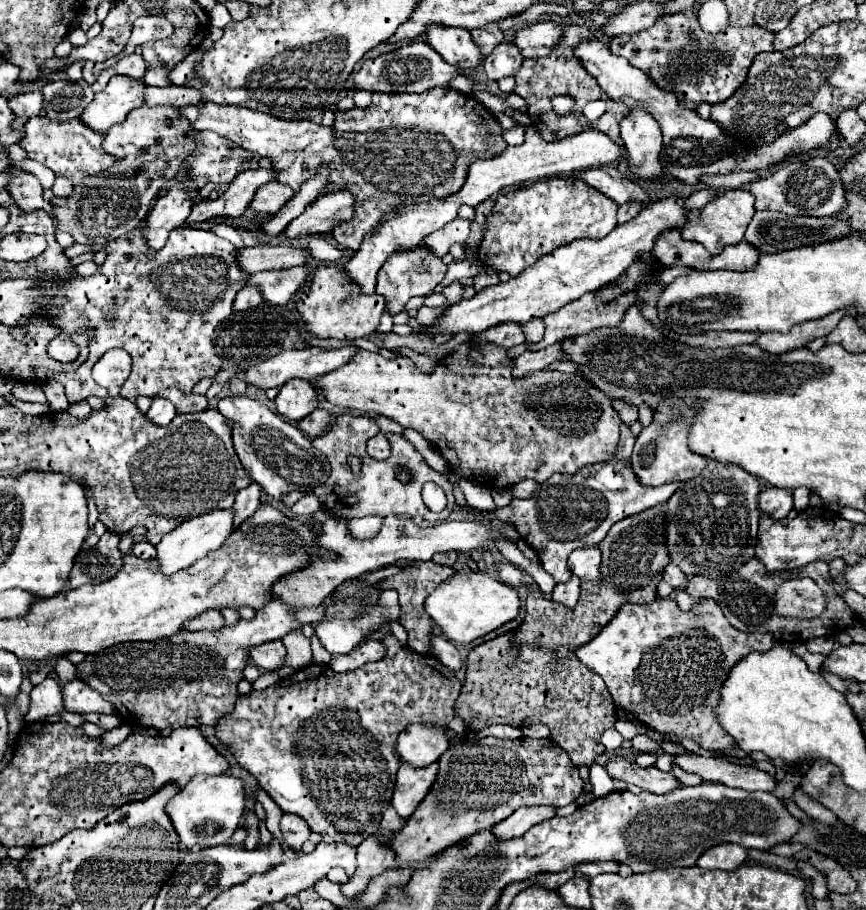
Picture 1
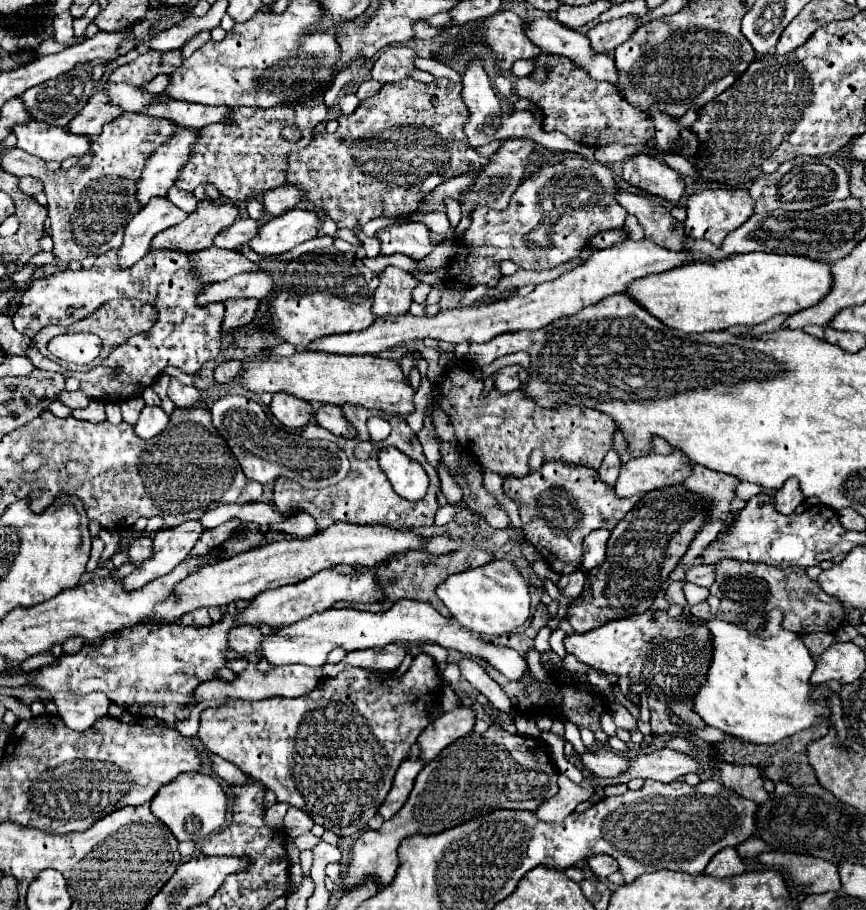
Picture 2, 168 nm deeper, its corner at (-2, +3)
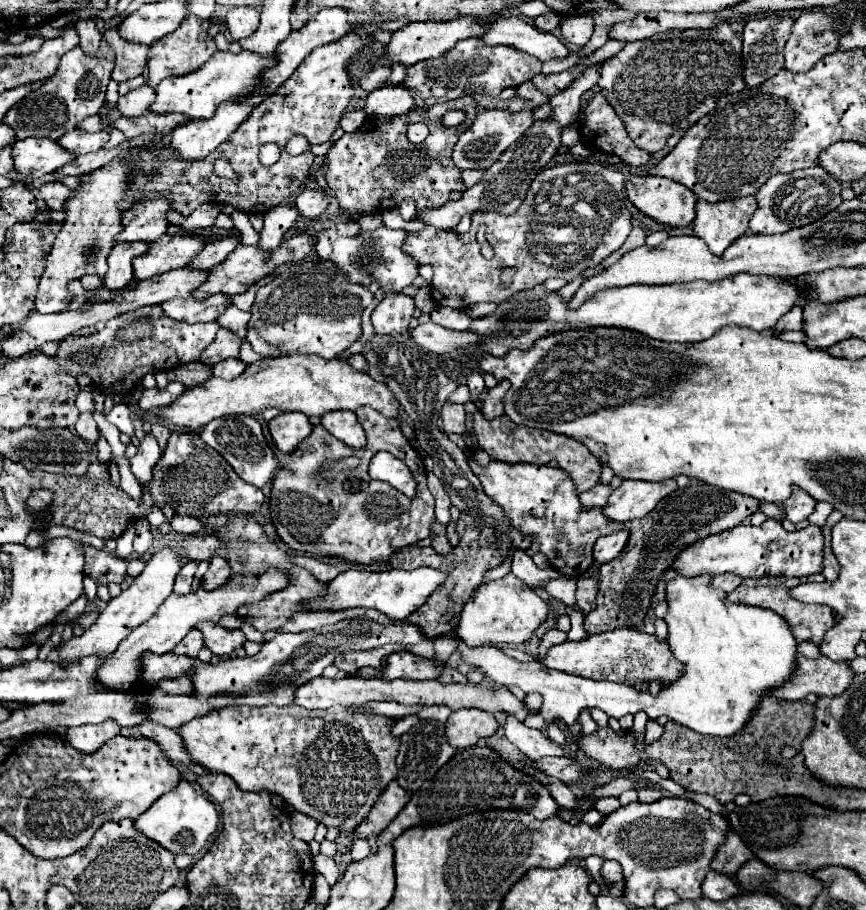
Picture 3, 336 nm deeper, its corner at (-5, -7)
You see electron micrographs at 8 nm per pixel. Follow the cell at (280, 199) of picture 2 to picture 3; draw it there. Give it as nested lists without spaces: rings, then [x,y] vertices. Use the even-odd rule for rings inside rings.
[[[306,188],[306,190],[304,190],[302,194],[298,194],[296,200],[294,200],[296,208],[298,208],[300,214],[306,216],[306,218],[316,218],[316,216],[320,216],[320,214],[326,210],[328,202],[330,202],[328,196],[326,196],[322,190],[316,190],[316,188]]]

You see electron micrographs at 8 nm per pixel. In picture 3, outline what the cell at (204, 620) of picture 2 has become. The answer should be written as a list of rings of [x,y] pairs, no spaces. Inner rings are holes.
[[[192,628],[192,630],[184,636],[184,640],[174,648],[174,652],[196,658],[202,646],[204,646],[204,638],[200,636],[200,630],[198,630],[198,628]]]

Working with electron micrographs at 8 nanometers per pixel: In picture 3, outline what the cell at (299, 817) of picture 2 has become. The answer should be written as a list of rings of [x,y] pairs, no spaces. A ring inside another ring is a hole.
[[[294,812],[294,816],[292,816],[292,832],[294,832],[296,838],[300,838],[304,842],[310,842],[314,838],[314,834],[316,834],[316,826],[318,826],[318,822],[314,818],[304,816],[300,812]]]

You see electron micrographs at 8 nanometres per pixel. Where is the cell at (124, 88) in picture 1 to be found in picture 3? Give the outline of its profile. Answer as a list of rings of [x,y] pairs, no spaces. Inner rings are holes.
[[[74,128],[72,132],[66,132],[58,144],[62,148],[66,148],[68,152],[72,152],[74,156],[80,156],[80,154],[88,154],[88,152],[96,152],[102,148],[102,144],[106,144],[110,138],[110,134],[106,130],[98,130],[98,132],[86,132],[86,130],[80,130],[80,128]]]

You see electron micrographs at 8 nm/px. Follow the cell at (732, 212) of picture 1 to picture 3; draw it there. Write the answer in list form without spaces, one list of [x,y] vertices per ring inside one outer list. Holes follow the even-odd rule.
[[[754,196],[724,200],[724,202],[696,202],[694,236],[702,238],[710,252],[722,254],[738,236],[748,232],[748,222],[758,204]]]

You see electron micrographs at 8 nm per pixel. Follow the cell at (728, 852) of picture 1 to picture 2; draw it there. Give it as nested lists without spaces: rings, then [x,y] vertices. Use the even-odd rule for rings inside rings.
[[[725,848],[721,854],[715,854],[705,868],[705,874],[715,876],[715,878],[729,878],[729,876],[739,876],[745,872],[745,864],[739,858],[735,848]]]

